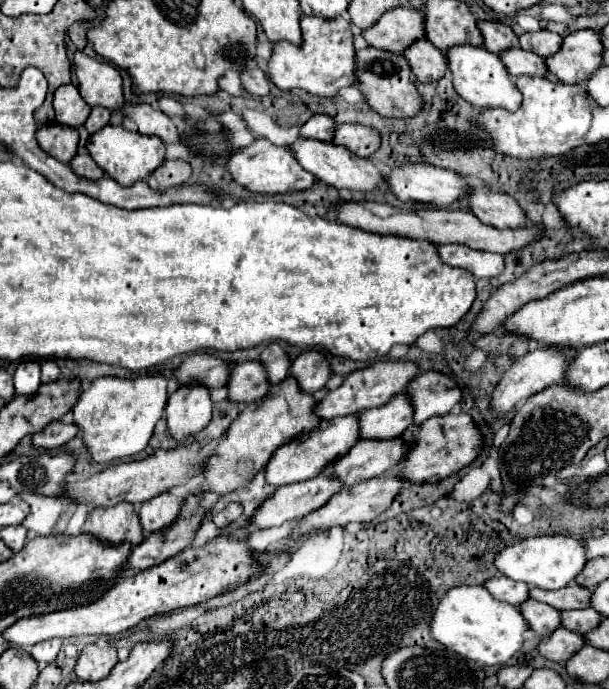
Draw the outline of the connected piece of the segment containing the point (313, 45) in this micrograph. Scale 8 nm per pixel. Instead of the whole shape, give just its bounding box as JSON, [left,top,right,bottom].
[269,15,357,97]

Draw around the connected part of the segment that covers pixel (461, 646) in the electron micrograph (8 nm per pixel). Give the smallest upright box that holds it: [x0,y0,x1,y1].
[431,585,529,665]

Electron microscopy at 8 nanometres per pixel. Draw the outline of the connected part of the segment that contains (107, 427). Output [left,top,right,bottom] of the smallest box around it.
[73,375,167,463]

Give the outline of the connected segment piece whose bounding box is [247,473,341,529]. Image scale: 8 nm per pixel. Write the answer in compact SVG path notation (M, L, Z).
M325 473L309 479L307 483L277 487L275 493L247 517L247 525L253 525L257 529L269 529L285 521L309 515L311 511L323 507L323 503L327 503L327 499L337 489L341 489L339 483L327 483Z

